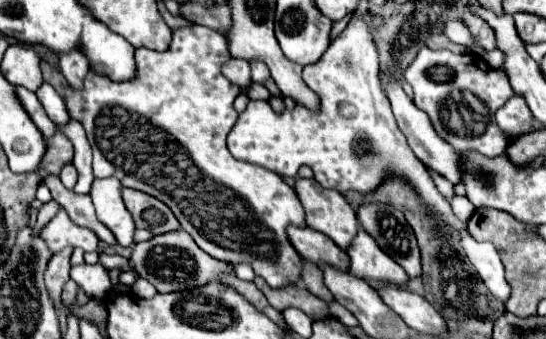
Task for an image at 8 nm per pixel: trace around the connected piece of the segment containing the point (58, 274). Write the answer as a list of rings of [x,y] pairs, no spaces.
[[[73,247],[69,249],[63,249],[63,253],[59,251],[57,255],[53,255],[47,271],[45,271],[45,283],[47,283],[47,289],[51,291],[53,299],[55,299],[55,307],[59,309],[61,307],[61,287],[67,283],[69,279],[69,257],[73,253]]]

